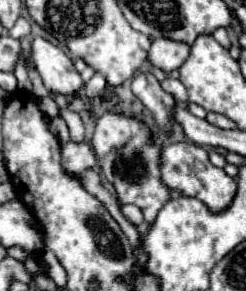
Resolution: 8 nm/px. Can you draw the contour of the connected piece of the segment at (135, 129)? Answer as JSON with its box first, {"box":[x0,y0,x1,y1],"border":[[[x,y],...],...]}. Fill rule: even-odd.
{"box":[92,114,168,226],"border":[[[104,114],[98,120],[92,144],[98,156],[98,166],[102,168],[104,176],[114,184],[122,204],[138,206],[144,212],[146,226],[152,224],[160,208],[168,202],[168,188],[160,180],[160,168],[158,168],[160,148],[154,144],[148,128],[132,118],[124,118],[118,114]]]}

